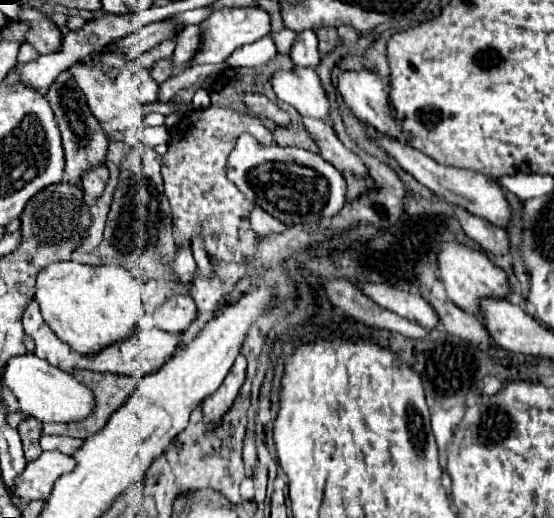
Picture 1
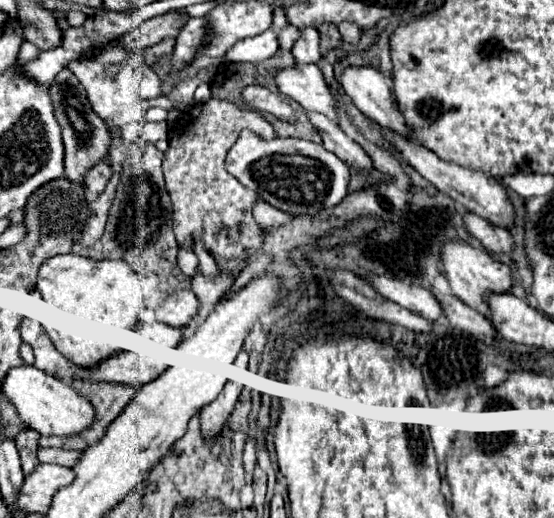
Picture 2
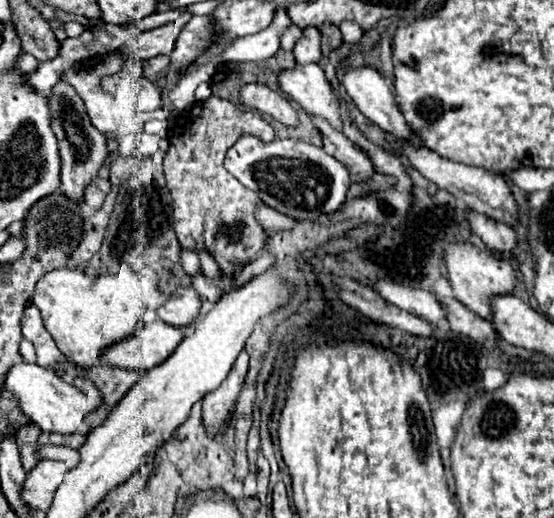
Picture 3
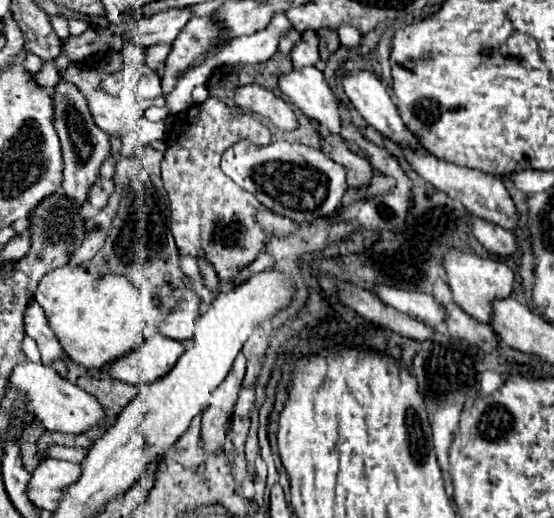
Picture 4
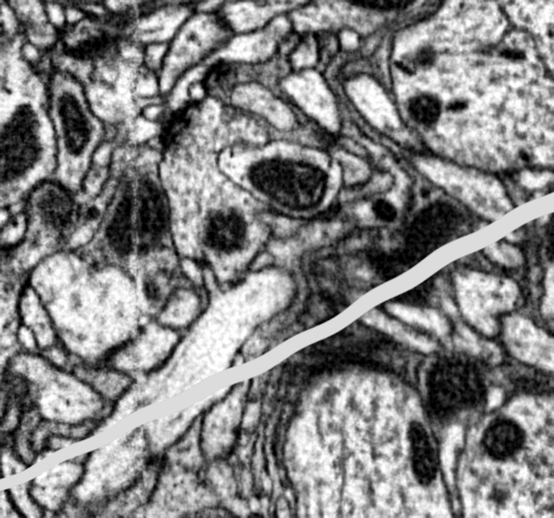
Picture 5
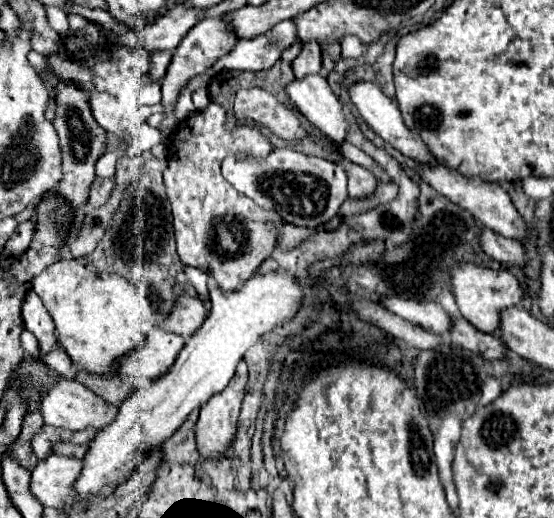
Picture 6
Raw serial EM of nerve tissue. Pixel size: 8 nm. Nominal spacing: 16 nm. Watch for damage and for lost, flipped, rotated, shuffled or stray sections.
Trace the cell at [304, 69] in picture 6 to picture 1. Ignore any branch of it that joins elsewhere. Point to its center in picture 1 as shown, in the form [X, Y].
[305, 55]

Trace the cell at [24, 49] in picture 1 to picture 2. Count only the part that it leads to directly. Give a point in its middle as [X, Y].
[29, 52]

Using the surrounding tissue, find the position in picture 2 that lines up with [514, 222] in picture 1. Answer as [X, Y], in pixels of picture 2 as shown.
[514, 221]

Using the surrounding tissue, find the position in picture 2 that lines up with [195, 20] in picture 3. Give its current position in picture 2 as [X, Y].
[194, 21]

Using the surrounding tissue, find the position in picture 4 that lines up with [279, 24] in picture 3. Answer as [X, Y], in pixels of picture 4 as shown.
[276, 25]

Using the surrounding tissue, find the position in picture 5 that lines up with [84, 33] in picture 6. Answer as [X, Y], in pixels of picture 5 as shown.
[81, 27]

